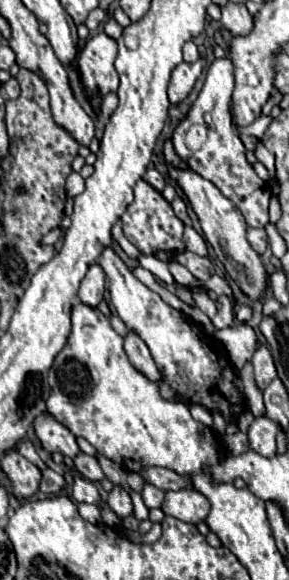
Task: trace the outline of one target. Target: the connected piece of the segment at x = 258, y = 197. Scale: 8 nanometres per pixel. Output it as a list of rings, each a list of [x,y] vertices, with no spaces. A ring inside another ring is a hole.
[[[215,59],[207,71],[205,85],[191,105],[187,117],[177,125],[173,133],[173,145],[177,155],[201,177],[209,179],[233,205],[243,213],[249,227],[265,227],[269,223],[271,187],[263,181],[245,159],[245,145],[239,139],[239,131],[231,121],[231,93],[233,93],[233,69],[231,61]],[[199,127],[199,145],[187,145],[187,131]]]

